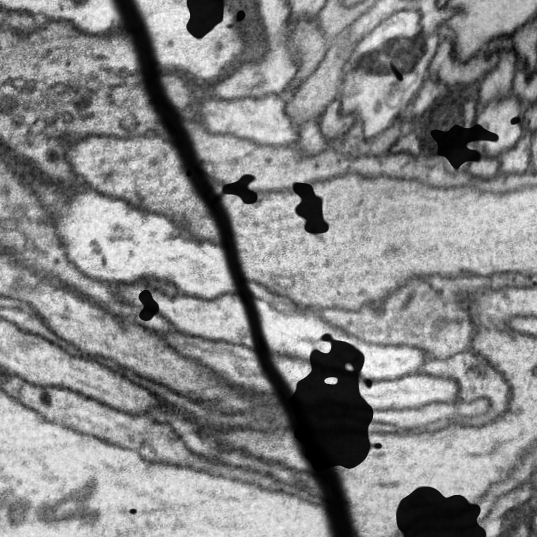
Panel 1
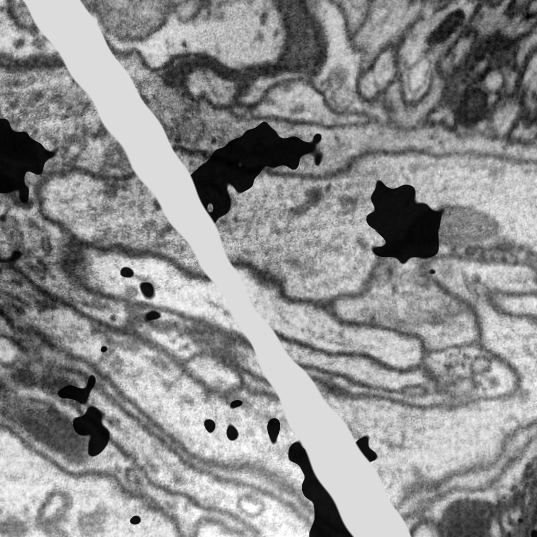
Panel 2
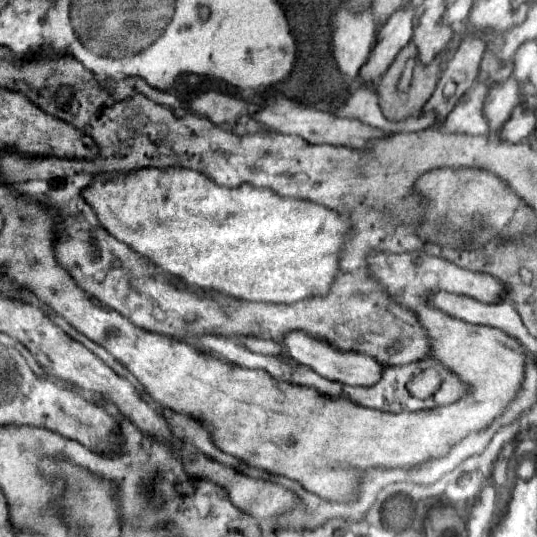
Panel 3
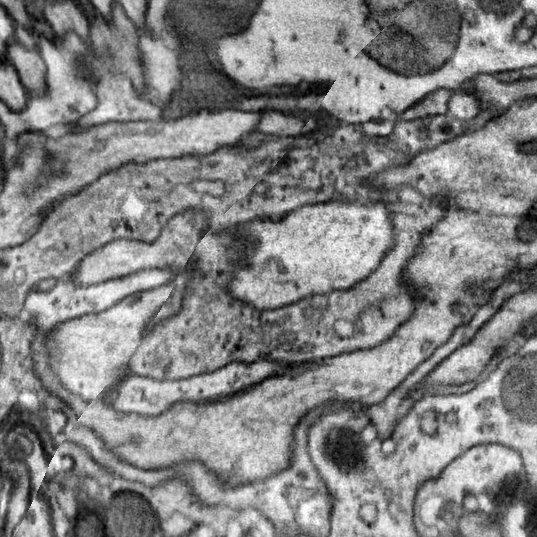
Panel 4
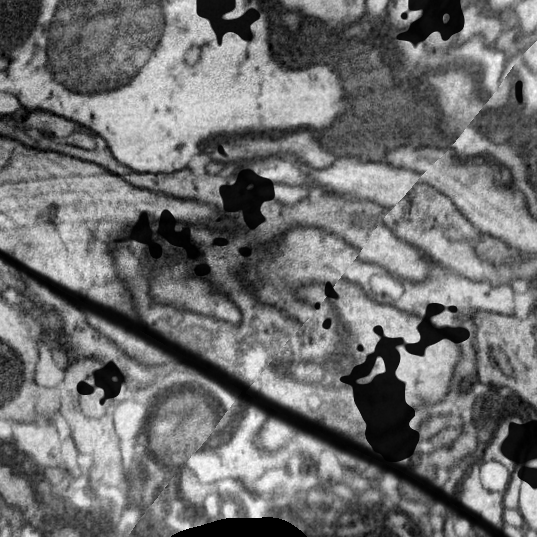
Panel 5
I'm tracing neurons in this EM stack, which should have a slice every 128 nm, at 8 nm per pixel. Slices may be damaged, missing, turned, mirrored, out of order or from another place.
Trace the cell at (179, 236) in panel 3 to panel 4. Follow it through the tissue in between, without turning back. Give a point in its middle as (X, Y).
(331, 246)

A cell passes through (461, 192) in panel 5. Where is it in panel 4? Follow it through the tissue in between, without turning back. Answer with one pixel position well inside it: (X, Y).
(48, 170)

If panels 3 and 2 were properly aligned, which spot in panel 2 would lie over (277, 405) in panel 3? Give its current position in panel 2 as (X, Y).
(260, 416)

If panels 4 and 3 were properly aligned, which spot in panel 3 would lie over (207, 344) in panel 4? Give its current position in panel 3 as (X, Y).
(320, 333)

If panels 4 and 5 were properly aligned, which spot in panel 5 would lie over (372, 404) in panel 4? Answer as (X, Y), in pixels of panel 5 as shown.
(155, 387)

